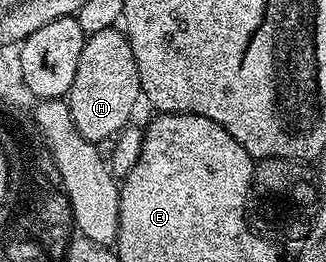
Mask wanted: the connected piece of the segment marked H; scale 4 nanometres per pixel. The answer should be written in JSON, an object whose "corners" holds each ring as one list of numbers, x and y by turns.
{"corners":[[118,26,91,31,84,50,80,50,80,63,76,66,76,78,72,78,68,97,72,122,78,133,95,142,117,137,131,123,130,115,142,99,140,74,125,31]]}

